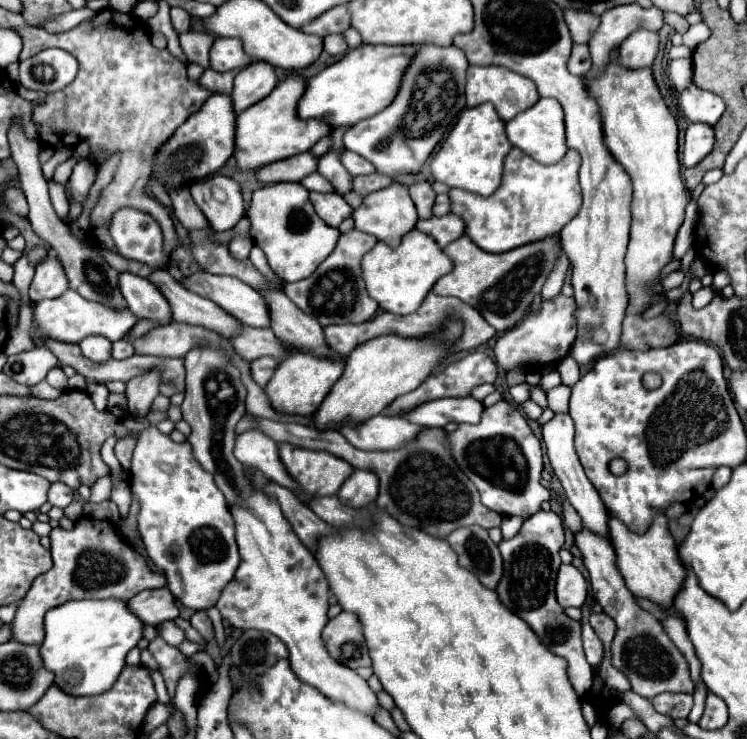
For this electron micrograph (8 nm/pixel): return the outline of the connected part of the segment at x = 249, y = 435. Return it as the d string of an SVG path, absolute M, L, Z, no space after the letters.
M248 430L248 432L240 434L236 438L234 456L246 466L254 466L254 468L262 470L272 482L282 484L284 488L290 488L290 490L296 488L294 480L290 480L288 472L284 470L284 466L280 462L278 444L274 440L268 440L268 436L264 436L262 432Z

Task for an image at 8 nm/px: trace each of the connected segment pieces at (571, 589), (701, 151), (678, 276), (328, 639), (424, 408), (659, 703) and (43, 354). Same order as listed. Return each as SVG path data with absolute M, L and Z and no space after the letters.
M562 564L558 570L558 580L556 580L558 604L562 608L568 608L568 606L580 608L586 600L586 594L588 594L588 582L580 574L580 570L574 568L572 564L568 566Z
M702 122L690 124L686 128L684 136L684 154L682 154L682 166L692 168L696 166L702 158L710 154L714 146L714 128Z
M673 271L662 280L662 289L666 292L682 284L684 274L680 271Z
M340 612L338 616L334 616L326 624L322 632L322 640L326 642L330 656L340 664L348 668L370 666L362 624L354 612Z
M444 398L444 400L432 400L428 404L420 404L416 412L410 412L406 420L412 420L420 426L432 426L432 428L444 428L448 422L468 422L478 424L484 412L484 404L474 398Z
M664 692L664 694L658 694L652 700L652 704L660 714L670 716L672 720L688 718L688 714L692 710L692 696L690 694L668 694L668 692Z
M36 346L28 352L20 352L14 356L8 356L8 362L4 366L4 374L8 374L18 384L34 386L46 378L46 374L58 366L56 356L48 346Z

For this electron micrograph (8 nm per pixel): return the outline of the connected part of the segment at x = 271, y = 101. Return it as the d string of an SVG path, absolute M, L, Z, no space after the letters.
M288 76L280 82L270 96L260 100L256 106L240 112L236 116L236 146L234 160L240 172L256 172L266 164L274 164L278 160L286 160L294 154L308 152L322 136L330 134L330 128L320 120L300 120L296 116L296 104L304 92L304 80Z

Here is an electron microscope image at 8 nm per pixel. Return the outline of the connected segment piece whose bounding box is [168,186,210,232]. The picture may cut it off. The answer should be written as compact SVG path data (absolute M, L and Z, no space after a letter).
M178 188L178 190L170 190L168 192L174 204L174 216L180 220L180 224L192 232L192 230L206 230L210 224L206 220L206 216L200 212L200 208L196 206L196 202L190 196L190 190Z

